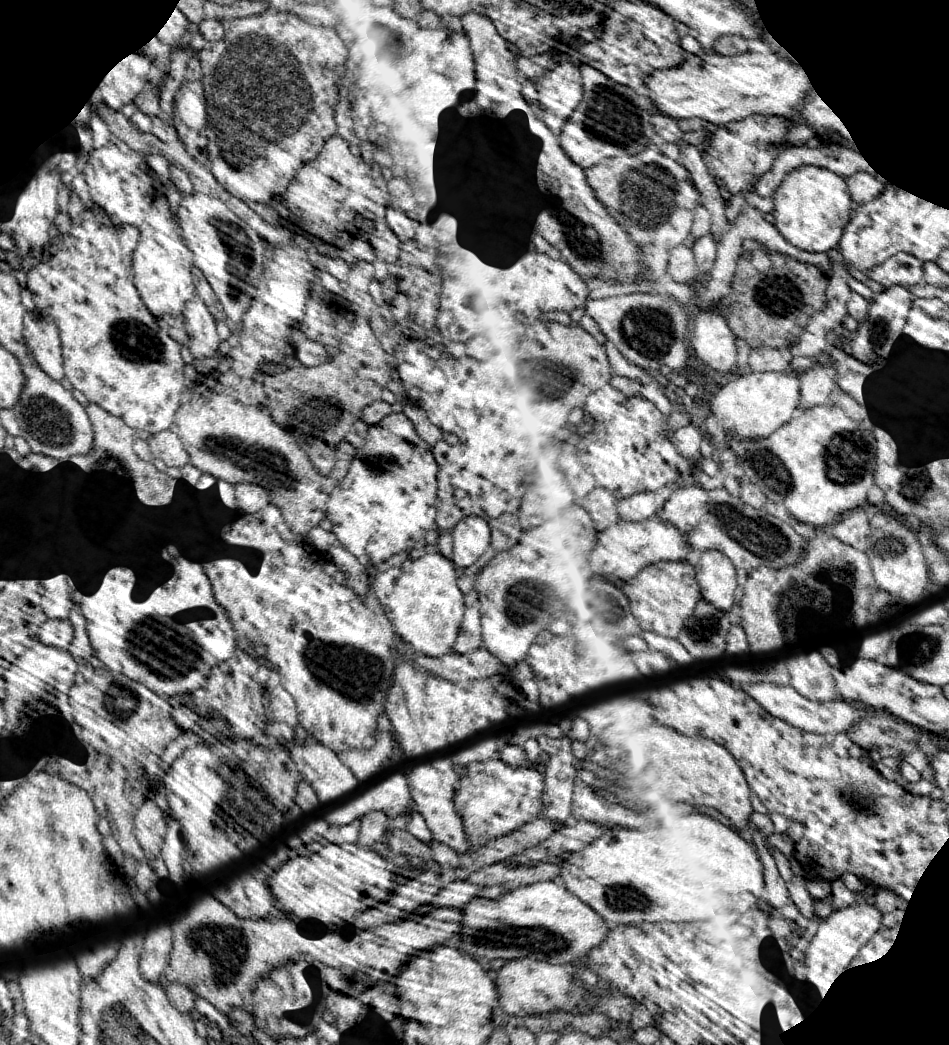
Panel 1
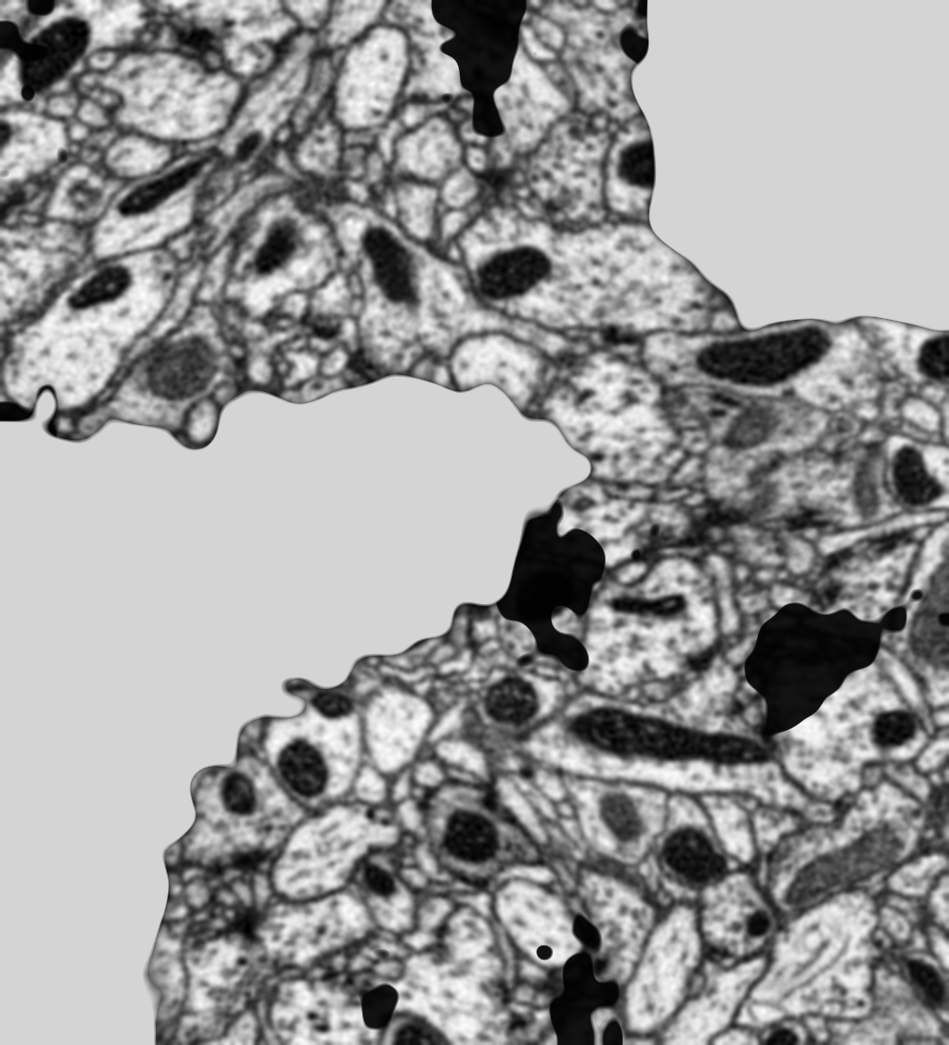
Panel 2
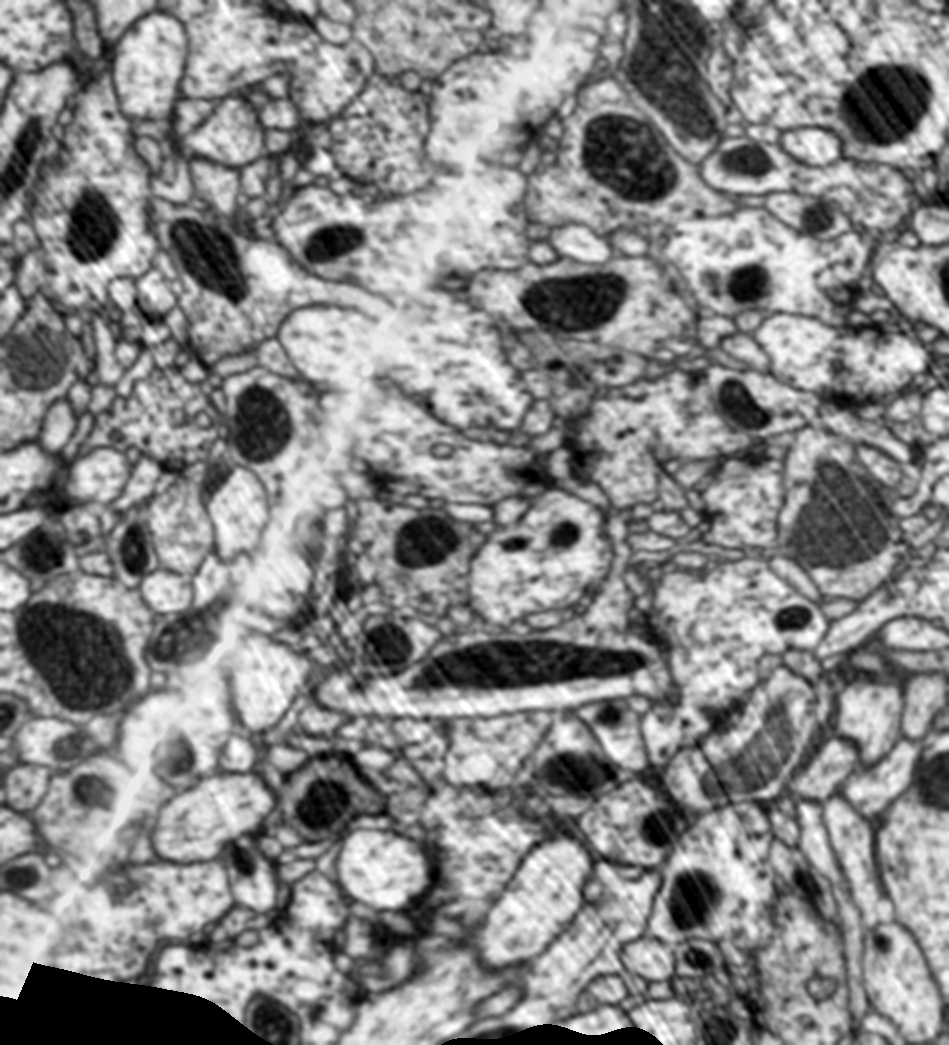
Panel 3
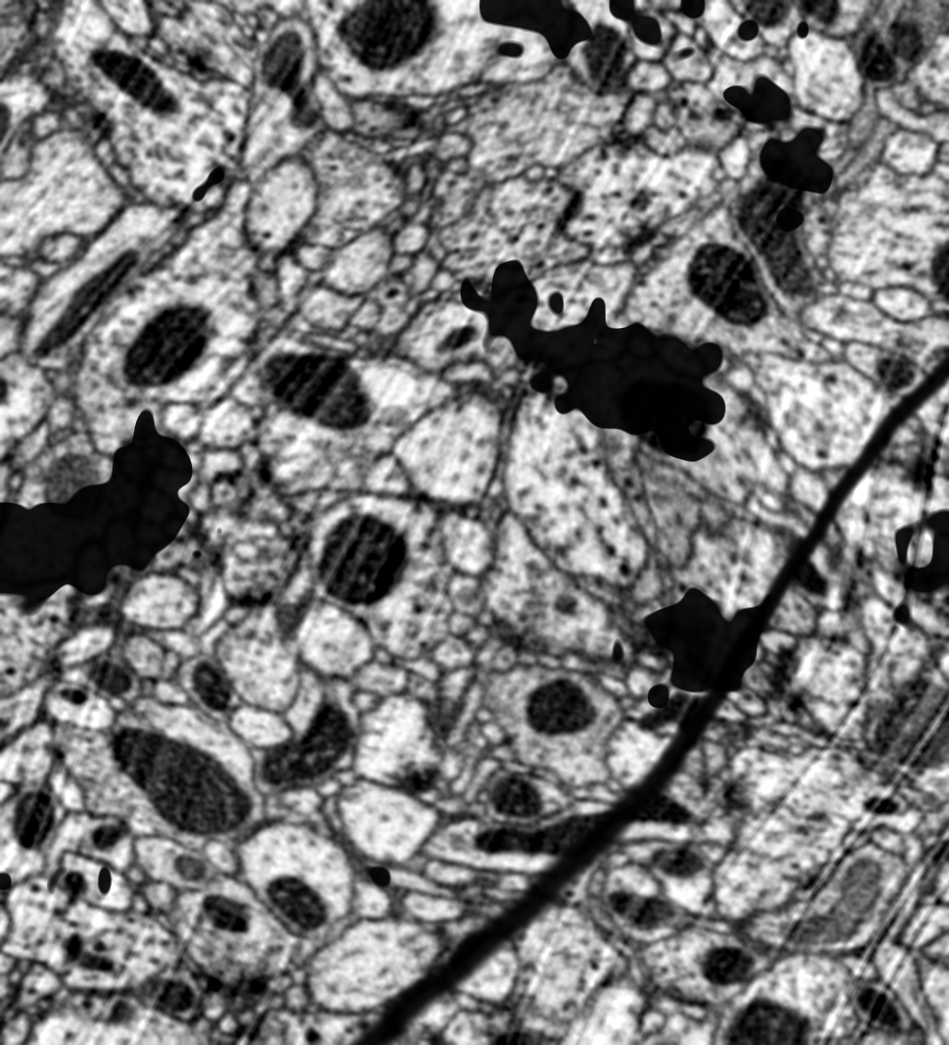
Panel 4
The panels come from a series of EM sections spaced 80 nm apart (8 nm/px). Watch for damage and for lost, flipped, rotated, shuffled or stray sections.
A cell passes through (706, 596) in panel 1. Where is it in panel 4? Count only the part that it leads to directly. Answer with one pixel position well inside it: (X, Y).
(260, 727)

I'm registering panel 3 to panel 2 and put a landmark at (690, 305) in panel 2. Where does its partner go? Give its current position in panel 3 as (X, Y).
(509, 243)

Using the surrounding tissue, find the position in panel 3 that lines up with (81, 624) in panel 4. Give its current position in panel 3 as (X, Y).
(28, 499)

